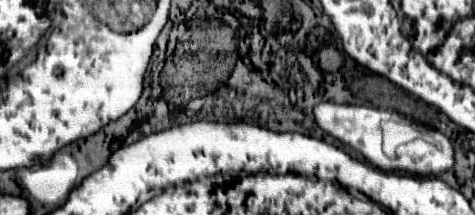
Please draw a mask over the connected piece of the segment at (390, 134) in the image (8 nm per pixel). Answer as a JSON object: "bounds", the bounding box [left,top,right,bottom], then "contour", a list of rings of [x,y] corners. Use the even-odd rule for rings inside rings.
{"bounds":[314,103,454,177],"contour":[[[336,103],[316,105],[314,115],[318,127],[324,133],[348,145],[350,149],[360,153],[370,165],[382,171],[400,171],[416,177],[438,177],[454,167],[454,149],[450,139],[444,133],[404,115],[372,107],[336,105]],[[398,120],[400,120],[399,127],[402,128],[388,127],[388,125],[398,125]]]}

